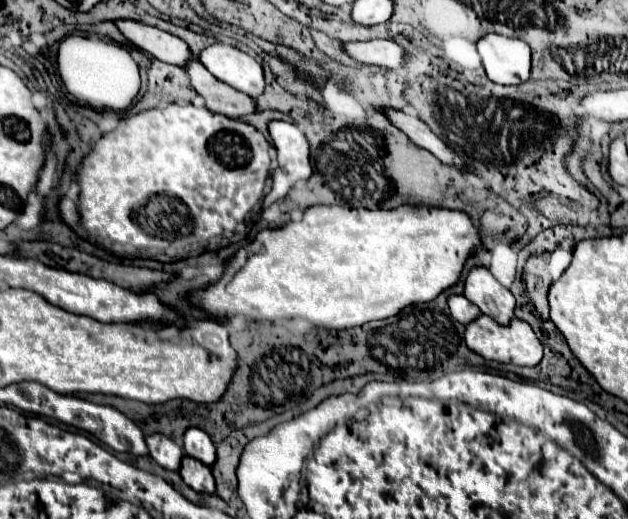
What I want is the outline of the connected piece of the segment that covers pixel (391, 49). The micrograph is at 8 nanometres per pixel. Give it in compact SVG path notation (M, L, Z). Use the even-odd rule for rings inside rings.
M375 39L375 41L365 41L365 43L345 43L345 51L355 57L359 63L365 65L379 65L385 69L403 69L405 65L405 49L397 45L395 41L385 41L385 39Z

